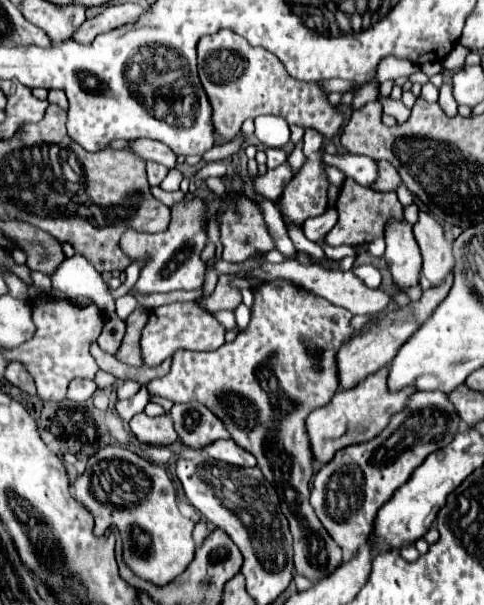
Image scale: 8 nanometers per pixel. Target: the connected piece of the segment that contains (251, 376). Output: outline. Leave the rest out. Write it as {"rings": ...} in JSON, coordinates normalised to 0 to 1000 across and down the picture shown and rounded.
{"rings":[[[564,463],[564,466],[552,466],[543,473],[535,473],[527,479],[527,506],[519,509],[519,532],[514,532],[514,542],[506,549],[494,549],[490,559],[477,565],[477,569],[461,569],[452,579],[440,579],[440,582],[386,582],[386,579],[370,579],[362,582],[357,588],[357,602],[353,602],[353,615],[337,625],[324,625],[324,628],[312,628],[304,631],[304,645],[312,655],[333,655],[333,658],[345,658],[353,664],[390,664],[390,661],[411,661],[419,668],[428,668],[444,688],[452,688],[465,701],[469,701],[469,711],[477,714],[477,724],[498,737],[506,740],[510,747],[519,747],[527,757],[531,757],[531,770],[535,777],[543,780],[548,793],[564,800],[564,807],[572,810],[576,817],[576,826],[581,826],[581,846],[593,853],[597,860],[597,873],[601,873],[601,886],[605,886],[605,929],[610,929],[610,942],[638,955],[638,959],[659,959],[667,952],[680,952],[684,945],[692,945],[692,939],[705,932],[705,906],[692,899],[692,893],[684,893],[680,879],[667,873],[663,860],[651,853],[651,843],[643,840],[638,833],[638,793],[647,787],[647,760],[643,760],[643,740],[634,734],[634,714],[630,714],[630,691],[634,691],[634,681],[676,668],[684,661],[684,655],[696,648],[696,605],[692,605],[692,582],[700,579],[705,565],[717,562],[721,555],[733,552],[733,545],[721,539],[721,529],[725,529],[725,516],[717,516],[713,509],[700,509],[700,506],[688,506],[684,499],[643,486],[643,483],[630,483],[630,476],[618,476],[601,466],[589,466],[589,463]]]}

